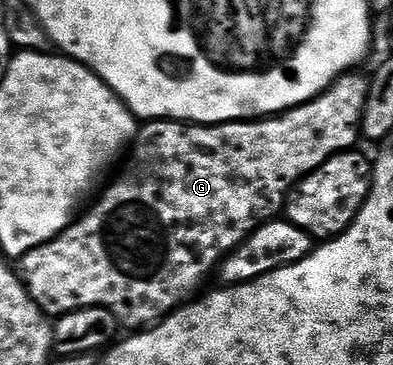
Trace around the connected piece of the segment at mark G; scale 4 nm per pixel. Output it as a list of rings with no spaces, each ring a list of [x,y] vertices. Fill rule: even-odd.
[[[350,71],[344,73],[330,89],[323,91],[315,99],[294,109],[288,109],[286,113],[279,113],[264,119],[227,121],[223,125],[198,125],[184,121],[153,119],[142,124],[135,138],[135,144],[128,154],[129,162],[126,163],[121,178],[98,199],[97,206],[86,217],[78,216],[73,224],[64,229],[55,240],[43,243],[20,257],[19,276],[21,282],[25,284],[25,290],[29,292],[33,302],[53,319],[62,317],[63,314],[71,311],[99,307],[108,311],[120,324],[122,321],[129,331],[137,331],[168,317],[182,305],[194,300],[193,292],[204,283],[205,276],[212,269],[214,272],[220,266],[225,254],[232,253],[234,249],[239,248],[256,231],[259,223],[274,220],[284,210],[289,191],[298,181],[301,181],[309,173],[315,172],[320,165],[327,163],[327,159],[331,159],[336,153],[352,150],[356,146],[353,144],[359,141],[361,116],[365,110],[368,94],[369,77],[366,74],[361,74],[361,71]]]

